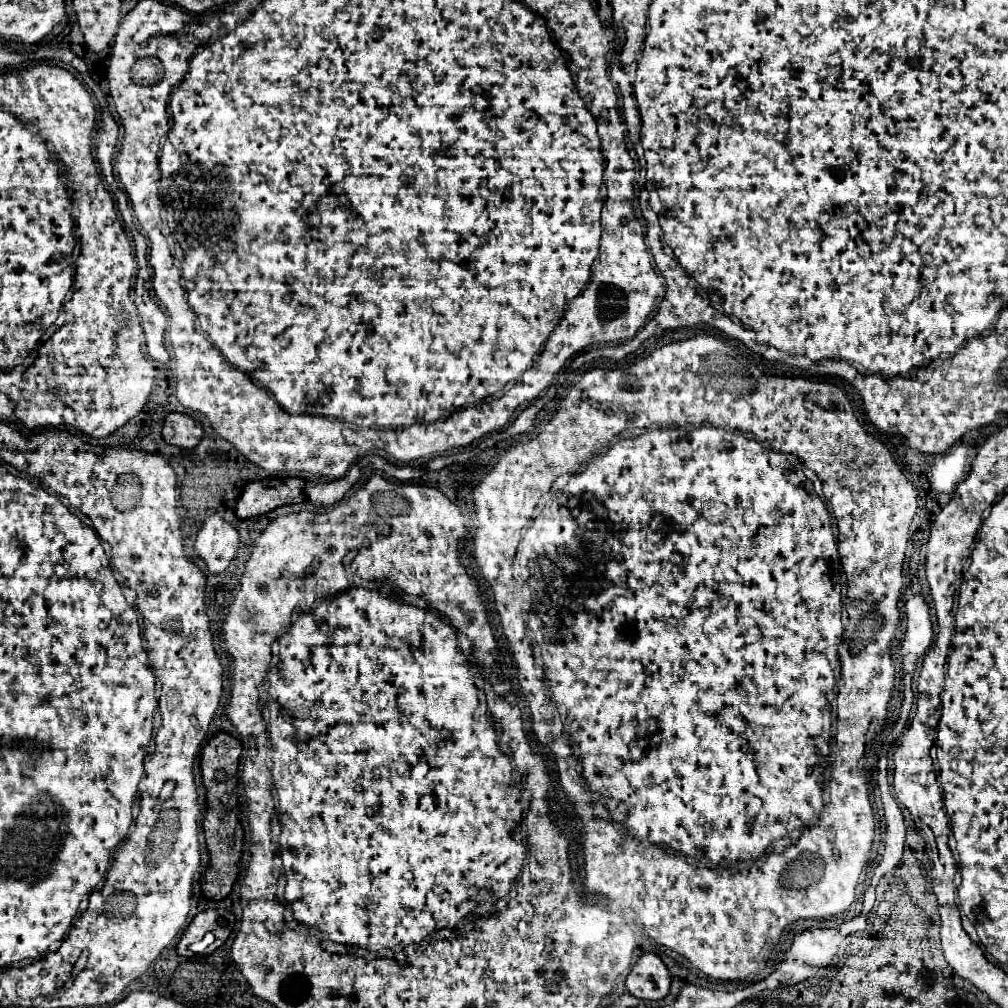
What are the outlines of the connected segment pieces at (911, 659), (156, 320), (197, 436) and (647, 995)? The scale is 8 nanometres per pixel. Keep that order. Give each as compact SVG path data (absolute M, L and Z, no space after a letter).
M914 595L908 599L906 621L908 621L908 629L902 641L902 661L904 661L906 693L910 693L910 683L912 683L912 673L916 669L916 663L926 653L926 649L932 645L934 639L930 607L924 595Z
M146 289L142 295L136 297L136 307L142 317L142 329L146 333L146 345L148 355L156 361L168 361L168 351L164 347L164 329L166 329L166 315L150 295L150 289Z
M170 413L162 427L162 437L170 445L178 445L184 449L192 449L200 443L204 435L204 427L198 419L186 413Z
M644 953L628 973L626 987L638 999L658 1001L668 995L670 973L656 953Z

